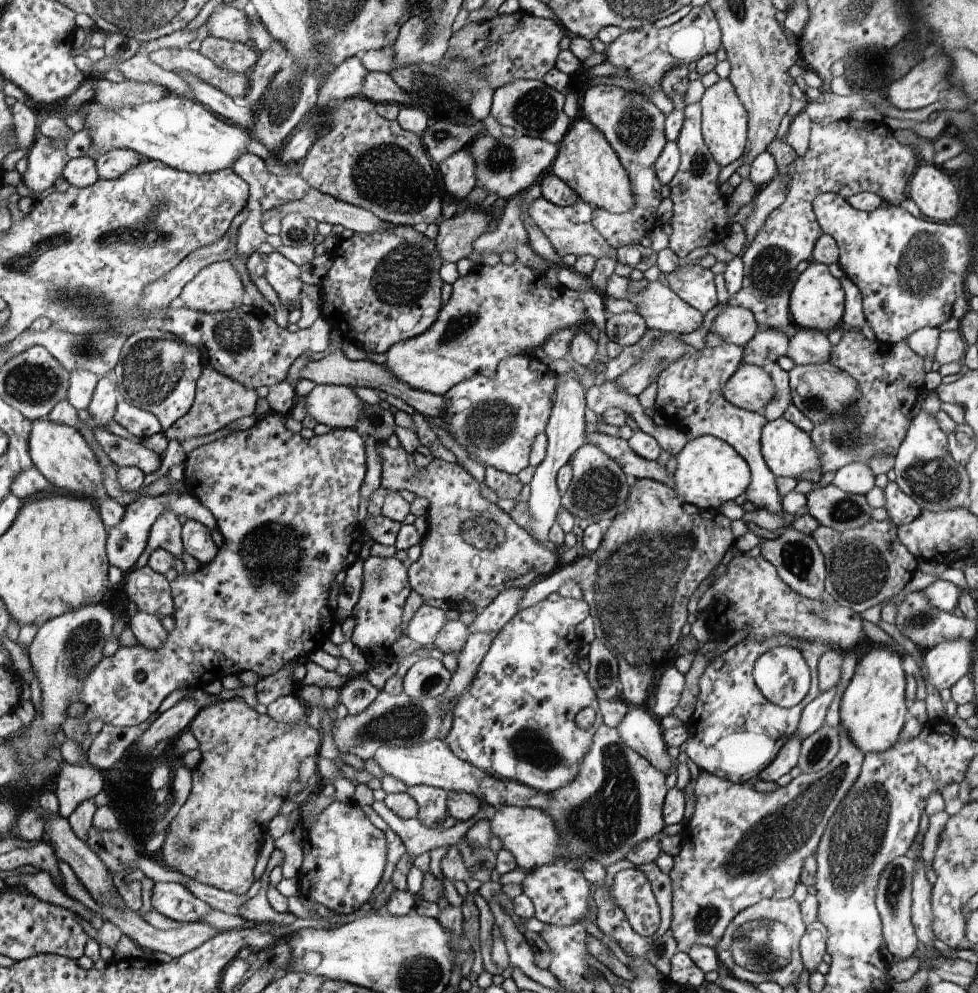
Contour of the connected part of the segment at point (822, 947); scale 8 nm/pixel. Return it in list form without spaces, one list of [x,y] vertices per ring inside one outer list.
[[[815,921],[806,926],[806,933],[799,943],[799,952],[806,969],[810,974],[817,971],[816,967],[823,961],[827,952],[827,929],[822,922]]]

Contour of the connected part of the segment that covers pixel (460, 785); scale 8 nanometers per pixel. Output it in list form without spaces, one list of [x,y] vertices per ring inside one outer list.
[[[438,738],[411,748],[385,745],[379,747],[372,758],[376,760],[385,775],[397,778],[408,787],[411,785],[429,785],[446,792],[472,793],[473,796],[491,805],[495,810],[503,807],[544,809],[548,805],[548,793],[537,792],[528,786],[513,781],[497,780],[484,770],[457,758],[445,742]]]

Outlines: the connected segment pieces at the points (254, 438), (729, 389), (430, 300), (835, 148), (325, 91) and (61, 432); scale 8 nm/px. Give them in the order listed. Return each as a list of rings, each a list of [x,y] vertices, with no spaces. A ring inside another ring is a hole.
[[[270,412],[266,417],[258,420],[249,430],[238,430],[228,434],[210,444],[187,454],[184,464],[184,483],[189,485],[188,492],[196,497],[217,520],[217,528],[224,537],[224,544],[220,546],[215,559],[201,565],[196,572],[178,574],[176,580],[169,583],[173,596],[174,629],[168,632],[163,646],[158,649],[146,648],[140,644],[121,648],[112,657],[105,657],[85,676],[84,685],[77,694],[77,700],[84,704],[86,715],[80,718],[82,724],[89,725],[94,718],[100,718],[104,724],[116,727],[134,727],[143,724],[152,714],[155,714],[163,700],[176,690],[182,688],[204,688],[214,680],[222,680],[226,676],[238,675],[243,671],[255,672],[260,679],[277,674],[283,667],[296,661],[298,658],[307,657],[330,639],[332,632],[332,616],[330,610],[322,604],[328,598],[330,582],[334,580],[336,572],[341,572],[352,566],[358,560],[358,554],[364,546],[364,524],[358,524],[358,502],[360,502],[362,480],[368,472],[368,452],[365,438],[353,429],[332,429],[324,435],[315,435],[310,440],[302,438],[301,434],[292,434],[284,428],[280,415]]]
[[[743,363],[721,389],[721,396],[730,405],[753,412],[762,412],[775,395],[768,369],[747,363]]]
[[[385,222],[385,228],[381,229],[378,233],[372,235],[360,235],[354,234],[349,240],[340,240],[330,254],[332,258],[332,268],[328,270],[324,280],[320,287],[320,312],[323,320],[332,328],[332,330],[338,330],[344,339],[357,344],[363,348],[366,352],[378,352],[386,353],[394,344],[402,343],[403,341],[414,339],[416,336],[426,333],[433,325],[439,320],[440,308],[442,308],[442,300],[440,300],[440,288],[442,288],[442,280],[438,276],[438,270],[440,270],[440,264],[444,264],[441,257],[437,254],[435,248],[435,242],[431,242],[424,236],[423,228],[407,226],[408,230],[403,231],[403,227],[399,227],[399,230],[390,230],[388,228],[388,222]]]
[[[851,118],[828,126],[811,124],[808,151],[795,159],[787,182],[786,199],[766,218],[755,240],[741,253],[744,277],[742,289],[728,305],[746,308],[758,324],[784,331],[789,338],[796,334],[789,312],[796,266],[813,254],[816,242],[823,236],[813,212],[813,201],[823,193],[835,193],[848,199],[861,193],[873,193],[890,205],[906,200],[906,186],[917,168],[917,152],[902,144],[882,122],[859,122]]]
[[[355,55],[347,59],[325,76],[323,85],[317,93],[317,106],[325,112],[325,107],[333,101],[357,97],[368,74],[368,70],[362,65],[361,56]]]
[[[46,417],[34,420],[31,422],[27,450],[33,466],[48,478],[50,485],[58,492],[92,496],[96,486],[103,486],[104,470],[101,462],[81,436],[77,426],[60,425]]]

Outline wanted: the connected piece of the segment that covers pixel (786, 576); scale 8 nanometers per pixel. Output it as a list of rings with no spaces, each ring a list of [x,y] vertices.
[[[786,528],[786,532],[780,538],[768,536],[768,541],[761,544],[761,556],[776,566],[781,580],[789,588],[802,597],[821,600],[827,598],[825,592],[825,579],[827,569],[825,559],[812,536],[804,535],[794,528]]]

